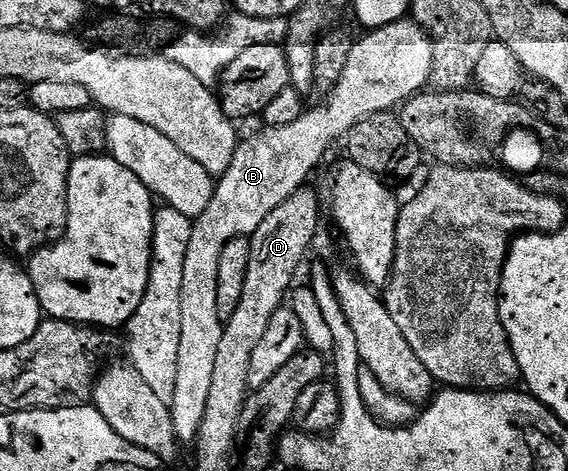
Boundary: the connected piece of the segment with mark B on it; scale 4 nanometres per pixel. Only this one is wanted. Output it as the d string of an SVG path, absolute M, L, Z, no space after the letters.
M405 18L371 29L361 40L359 37L353 43L346 70L342 70L338 86L334 86L334 90L327 93L325 100L328 101L321 108L309 107L298 118L298 122L290 122L290 126L277 128L261 127L261 132L254 133L249 140L241 139L237 143L230 170L226 170L215 181L210 206L206 206L206 210L192 220L190 246L186 246L186 262L182 262L182 338L178 342L178 382L170 405L174 434L181 445L192 446L196 443L202 414L206 414L206 401L210 398L210 381L214 374L218 342L222 342L224 324L218 310L218 270L222 250L234 239L251 237L258 230L258 226L266 222L266 214L270 214L270 210L278 210L282 202L289 200L299 188L305 187L309 183L308 175L323 162L324 151L335 140L343 141L355 124L379 112L393 111L421 91L432 79L433 62L432 38L415 20Z

